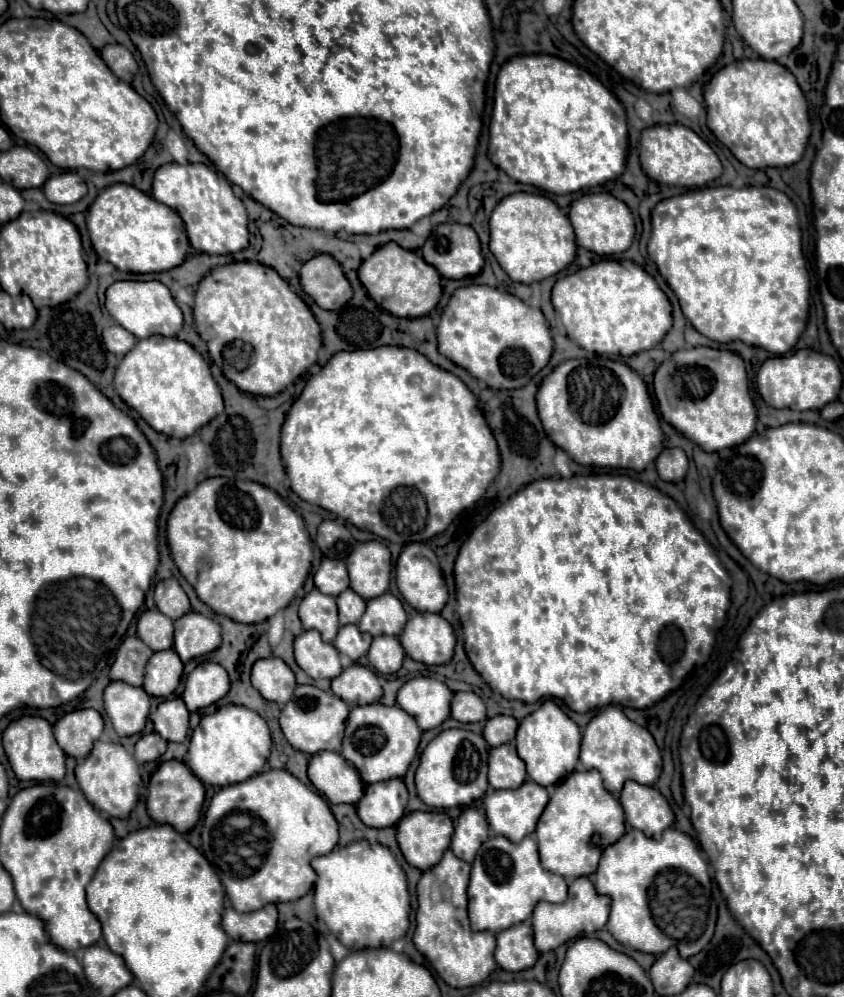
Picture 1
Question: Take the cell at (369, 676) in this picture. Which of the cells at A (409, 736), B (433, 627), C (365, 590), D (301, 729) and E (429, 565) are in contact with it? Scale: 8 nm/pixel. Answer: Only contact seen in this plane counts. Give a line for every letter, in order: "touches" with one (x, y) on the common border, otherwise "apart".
A: touches (365, 703)
B: apart
C: apart
D: touches (339, 697)
E: apart

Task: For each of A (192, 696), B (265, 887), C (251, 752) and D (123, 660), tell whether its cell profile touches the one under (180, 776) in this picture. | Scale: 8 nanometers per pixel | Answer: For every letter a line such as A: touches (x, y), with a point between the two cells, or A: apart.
A: apart
B: touches (203, 809)
C: touches (194, 774)
D: apart

